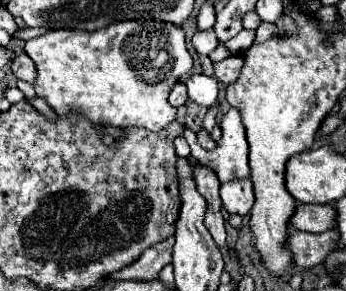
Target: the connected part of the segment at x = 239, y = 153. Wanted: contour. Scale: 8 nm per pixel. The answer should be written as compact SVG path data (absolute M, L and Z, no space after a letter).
M229 109L221 119L221 141L219 147L215 147L209 153L203 153L203 147L197 143L196 133L191 129L185 129L183 137L187 139L191 147L191 155L197 163L207 165L215 171L221 183L229 183L233 179L245 179L249 177L249 161L247 161L247 139L245 139L245 127L241 123L241 115L237 109Z

